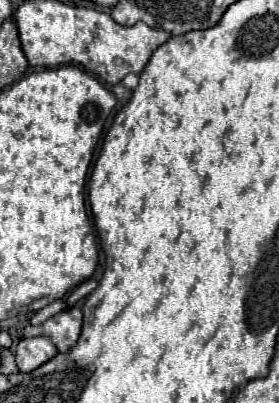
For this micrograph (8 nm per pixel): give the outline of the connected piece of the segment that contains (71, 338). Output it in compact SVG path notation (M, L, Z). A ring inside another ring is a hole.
M70 307L56 313L42 325L26 325L24 337L44 335L52 339L52 343L58 347L60 353L66 353L68 349L74 347L76 339L80 337L80 329L82 329L82 311L78 307Z

